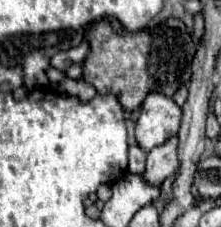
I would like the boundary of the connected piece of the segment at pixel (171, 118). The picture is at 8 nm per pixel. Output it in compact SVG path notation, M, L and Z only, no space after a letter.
M149 93L141 105L139 121L135 127L137 143L143 151L165 143L167 137L175 135L181 123L181 107L163 93Z

